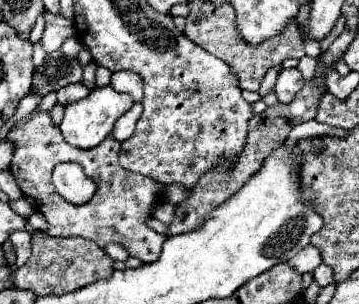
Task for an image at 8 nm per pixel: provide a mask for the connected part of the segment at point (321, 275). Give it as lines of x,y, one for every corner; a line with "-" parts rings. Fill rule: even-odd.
321,263
321,265
313,271
313,275
315,275
315,281
319,283
319,287
325,287
325,285
333,283
333,273
331,273
331,267
329,267
329,265
325,265
325,263

